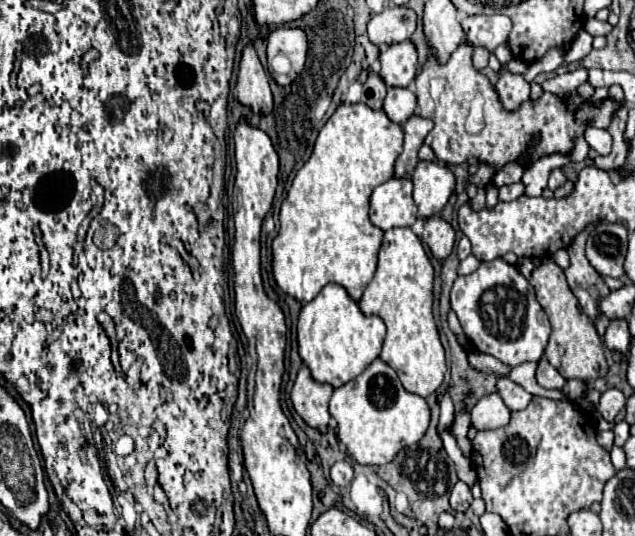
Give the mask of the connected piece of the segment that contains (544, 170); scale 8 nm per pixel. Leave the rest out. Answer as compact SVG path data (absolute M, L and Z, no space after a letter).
M565 154L545 156L545 158L539 158L537 162L533 162L533 164L525 170L525 174L523 174L523 178L521 178L521 182L525 184L525 194L527 194L527 196L541 196L543 190L547 188L547 178L549 178L551 170L555 170L555 168L561 168L561 170L563 170L569 162L571 162L571 160L569 160L569 156L565 156Z

